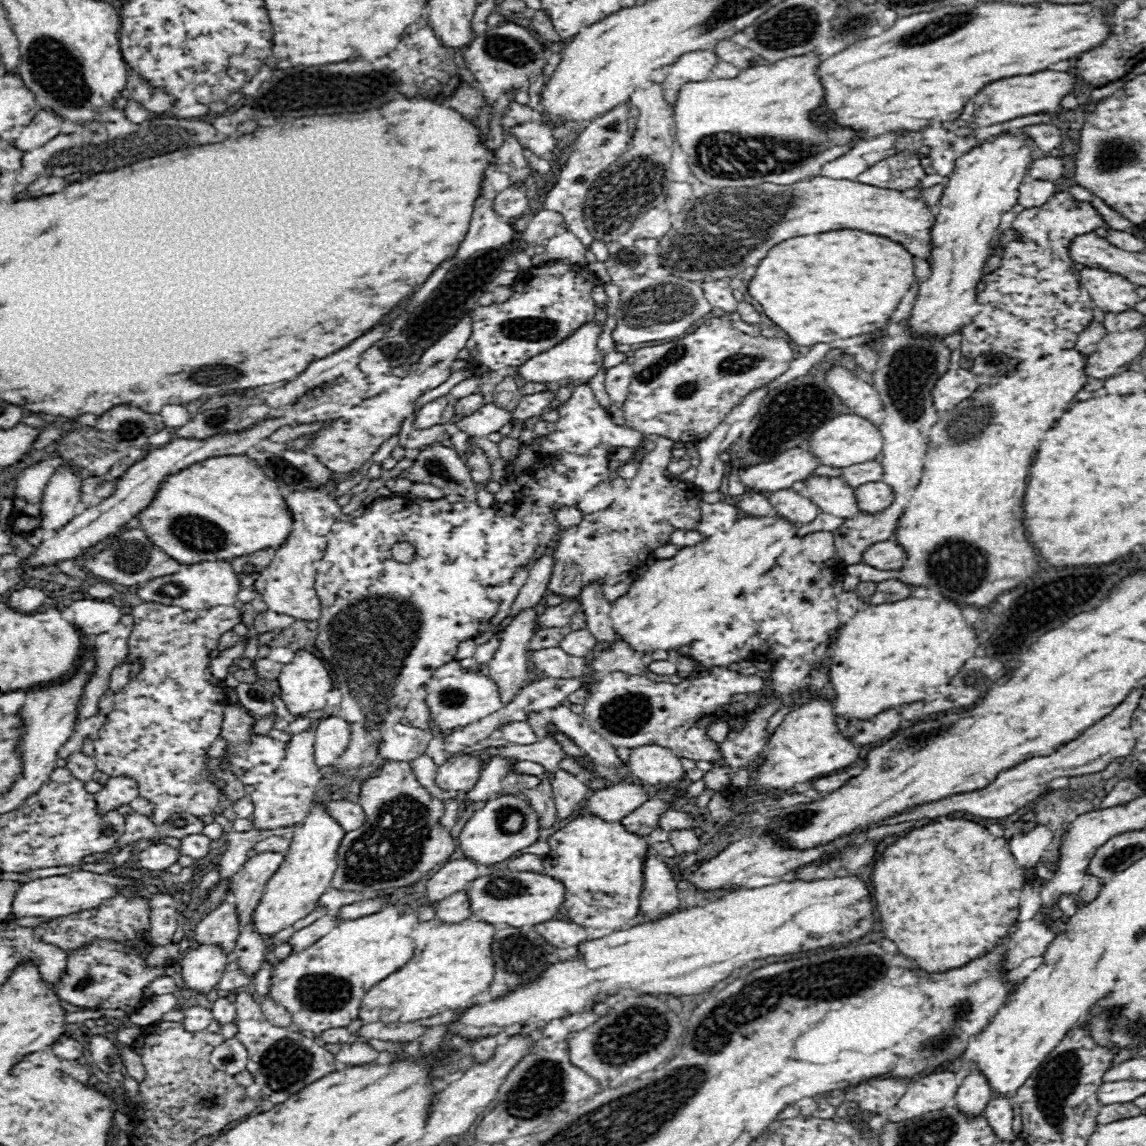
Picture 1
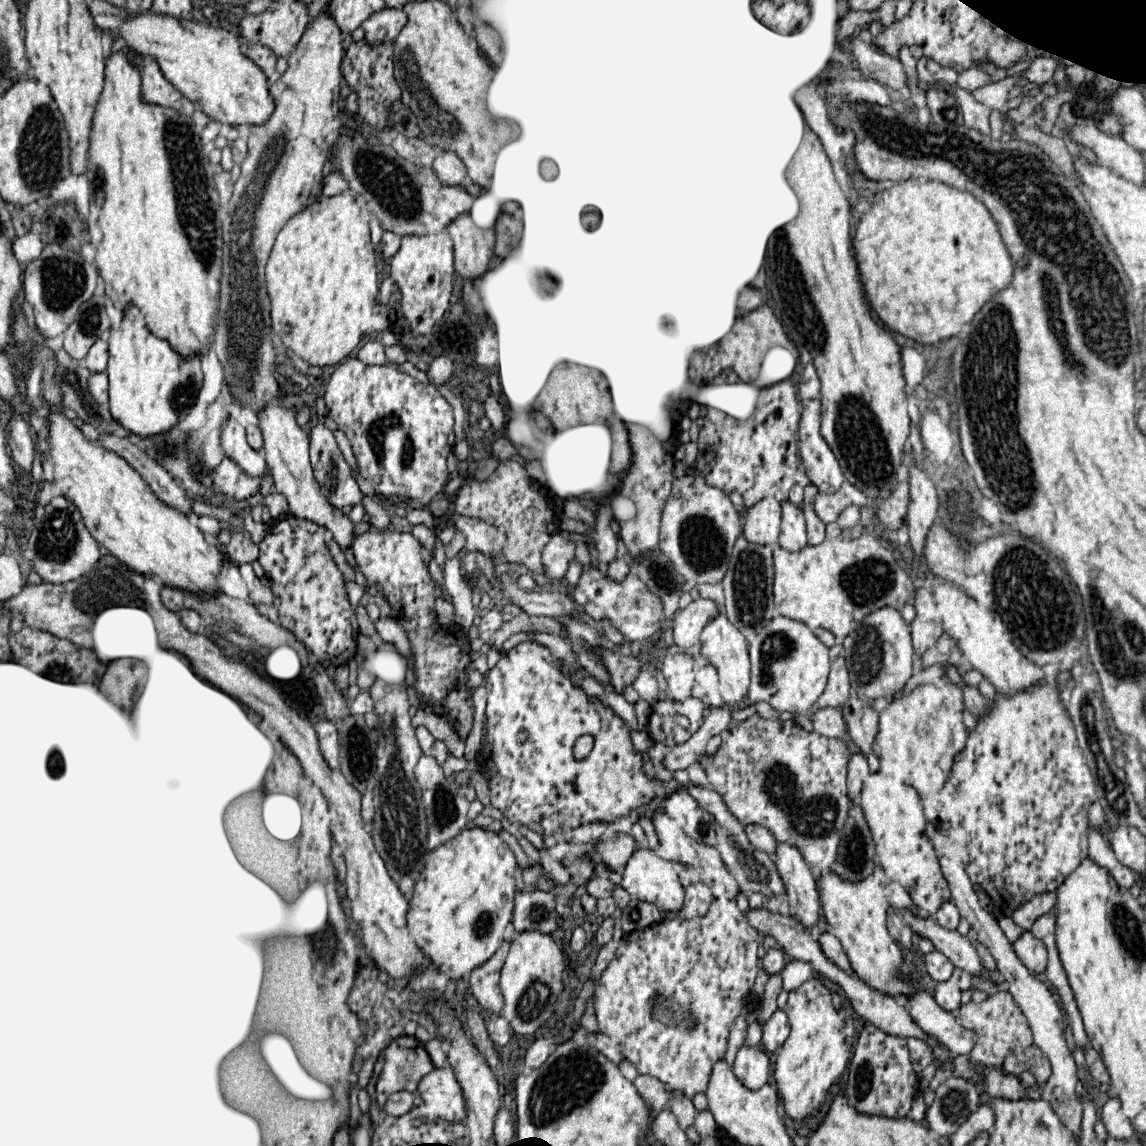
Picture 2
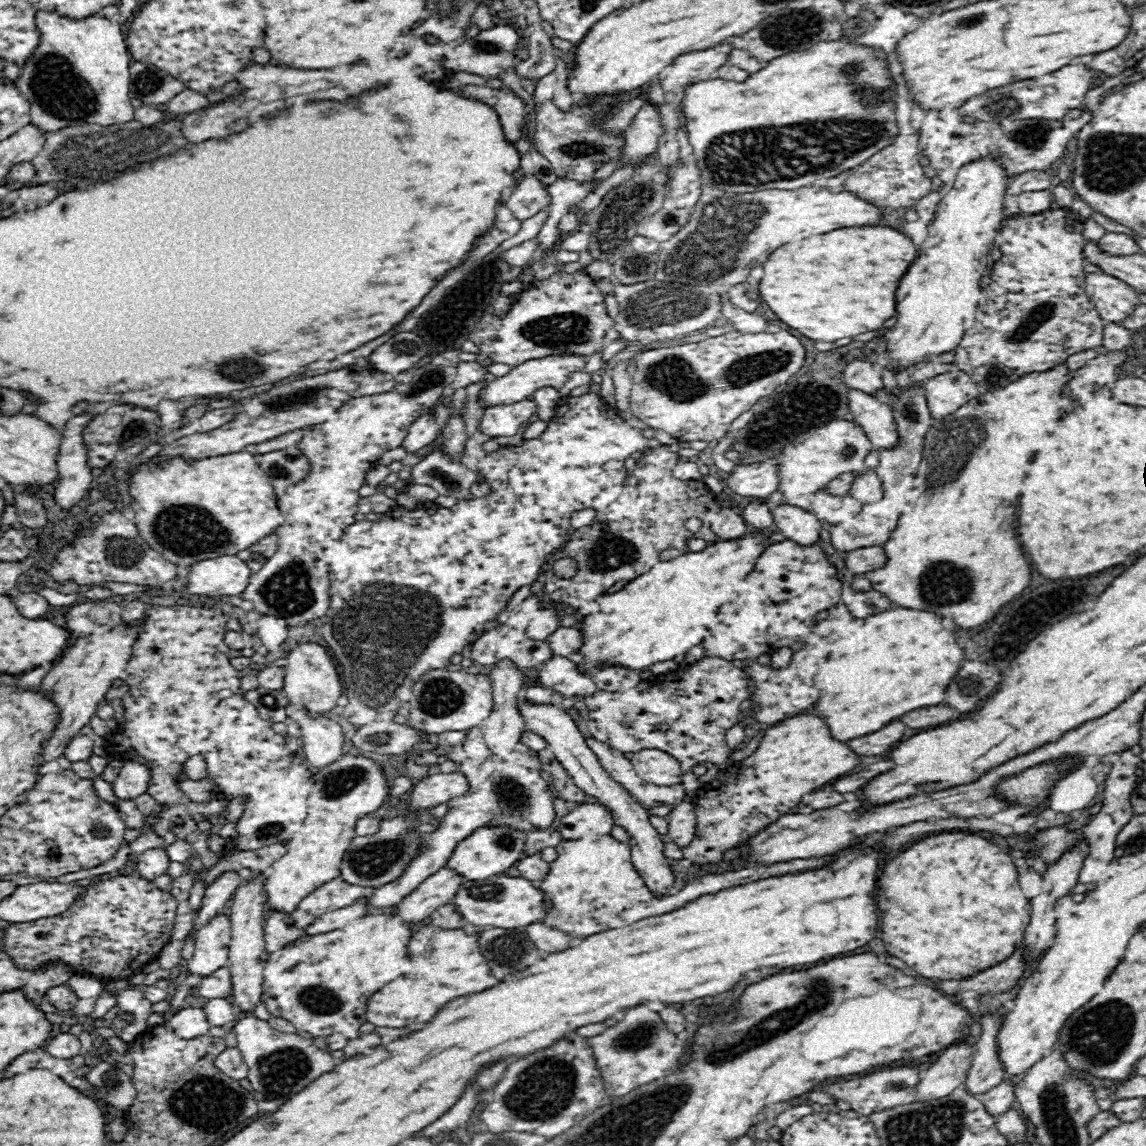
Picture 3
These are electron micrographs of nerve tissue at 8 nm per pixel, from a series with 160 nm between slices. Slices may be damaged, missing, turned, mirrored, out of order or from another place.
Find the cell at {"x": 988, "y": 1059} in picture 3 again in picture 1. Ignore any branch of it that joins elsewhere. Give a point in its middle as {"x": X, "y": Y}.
{"x": 974, "y": 1093}

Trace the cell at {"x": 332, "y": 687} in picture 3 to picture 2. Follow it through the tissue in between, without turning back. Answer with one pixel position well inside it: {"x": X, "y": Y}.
{"x": 650, "y": 877}

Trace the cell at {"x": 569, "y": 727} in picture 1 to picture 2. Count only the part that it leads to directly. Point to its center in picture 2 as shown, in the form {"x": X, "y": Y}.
{"x": 688, "y": 624}

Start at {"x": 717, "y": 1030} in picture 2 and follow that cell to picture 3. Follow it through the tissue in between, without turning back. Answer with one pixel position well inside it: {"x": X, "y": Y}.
{"x": 180, "y": 670}

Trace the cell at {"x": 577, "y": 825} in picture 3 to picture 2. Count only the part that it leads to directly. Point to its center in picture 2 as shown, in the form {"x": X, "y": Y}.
{"x": 793, "y": 536}

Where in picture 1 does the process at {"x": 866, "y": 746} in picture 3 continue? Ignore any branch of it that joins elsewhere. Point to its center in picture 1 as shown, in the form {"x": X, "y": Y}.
{"x": 863, "y": 733}

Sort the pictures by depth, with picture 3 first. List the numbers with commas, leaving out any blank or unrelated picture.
3, 1, 2

